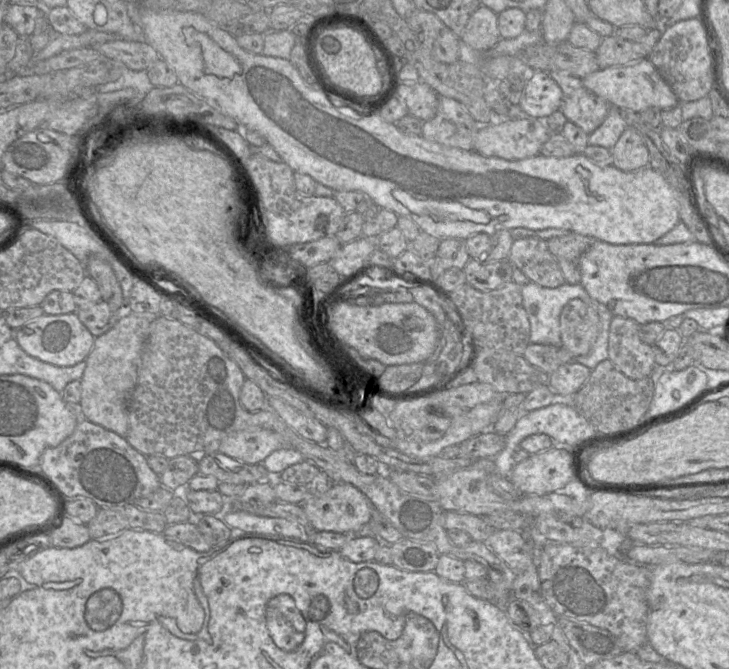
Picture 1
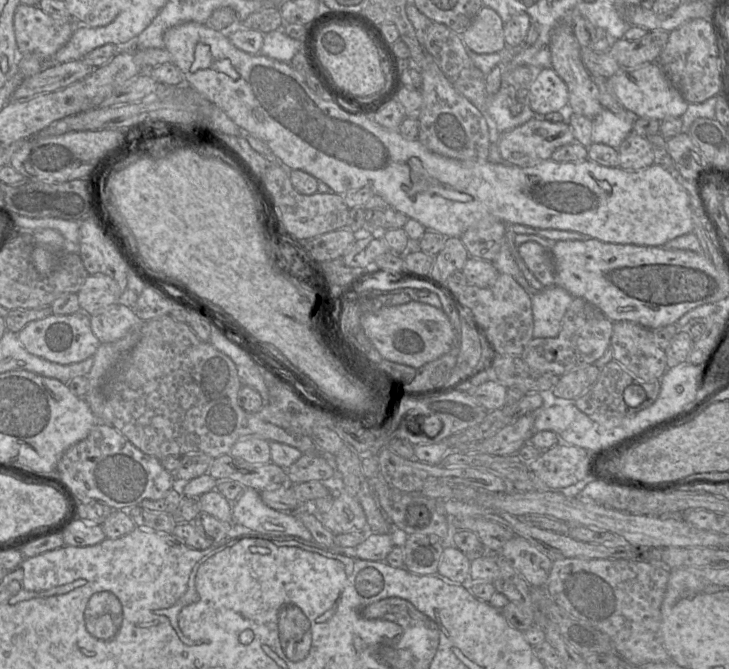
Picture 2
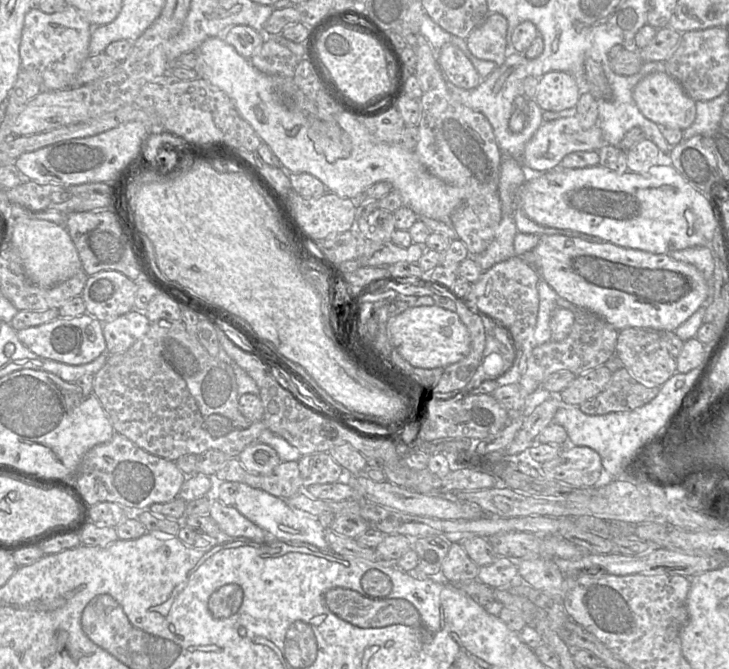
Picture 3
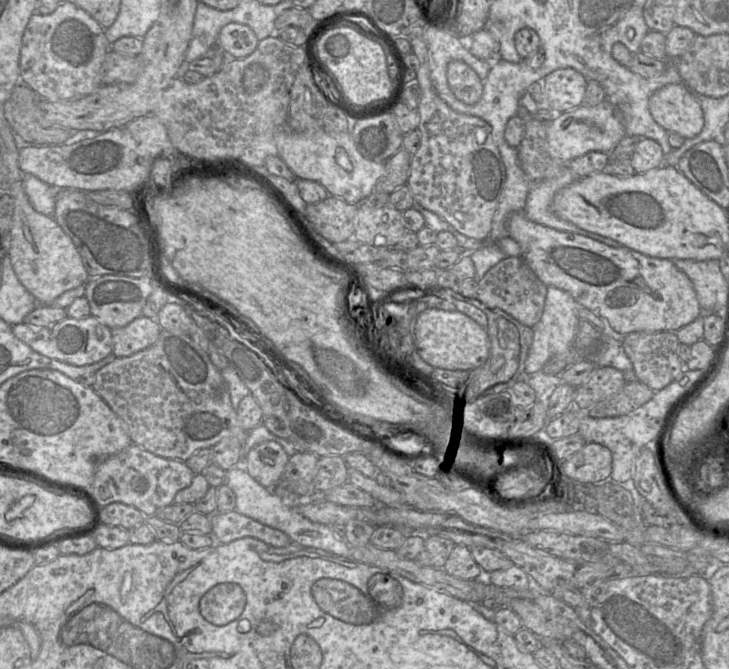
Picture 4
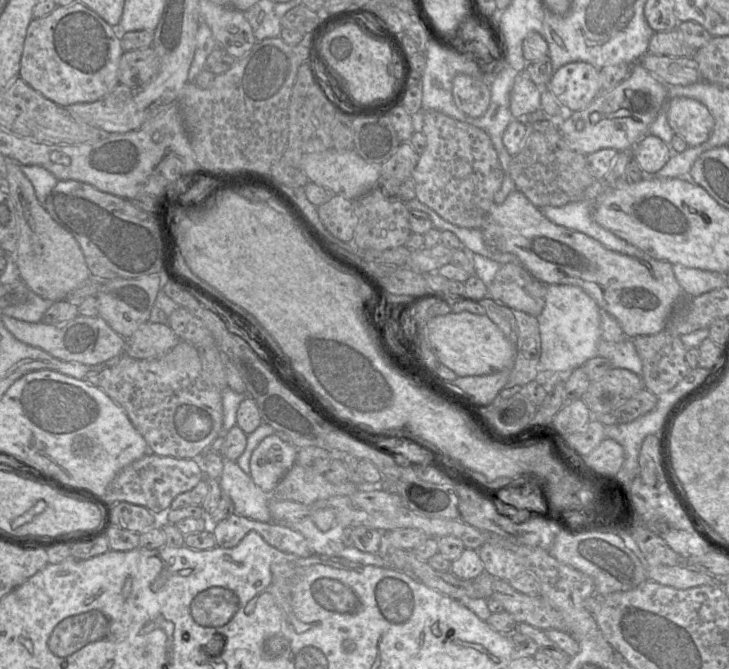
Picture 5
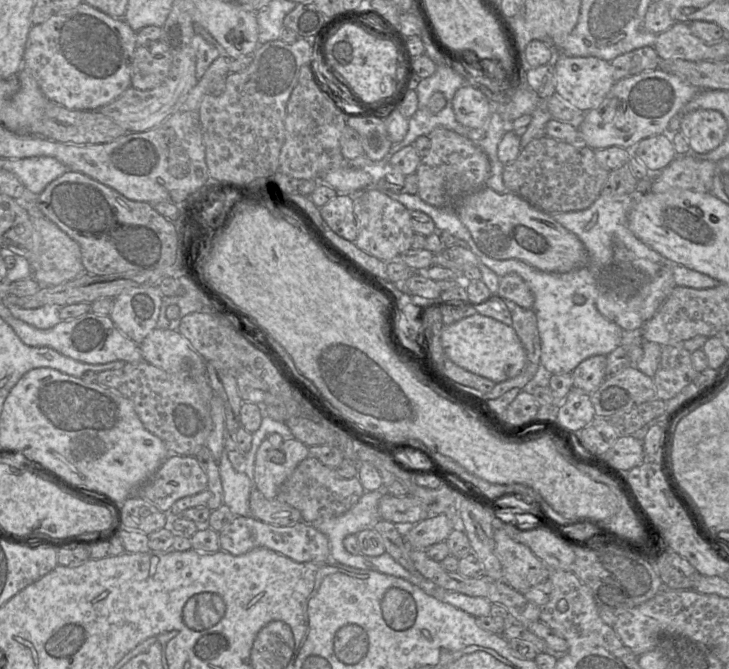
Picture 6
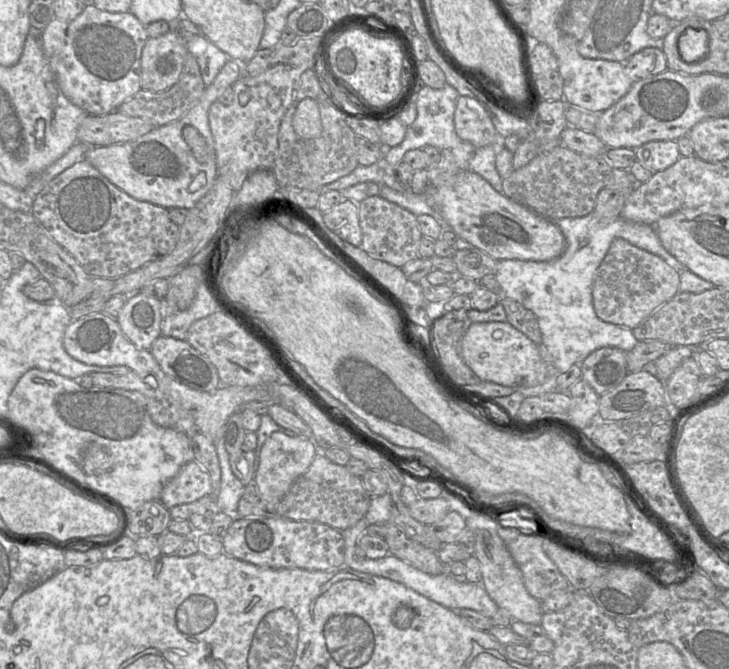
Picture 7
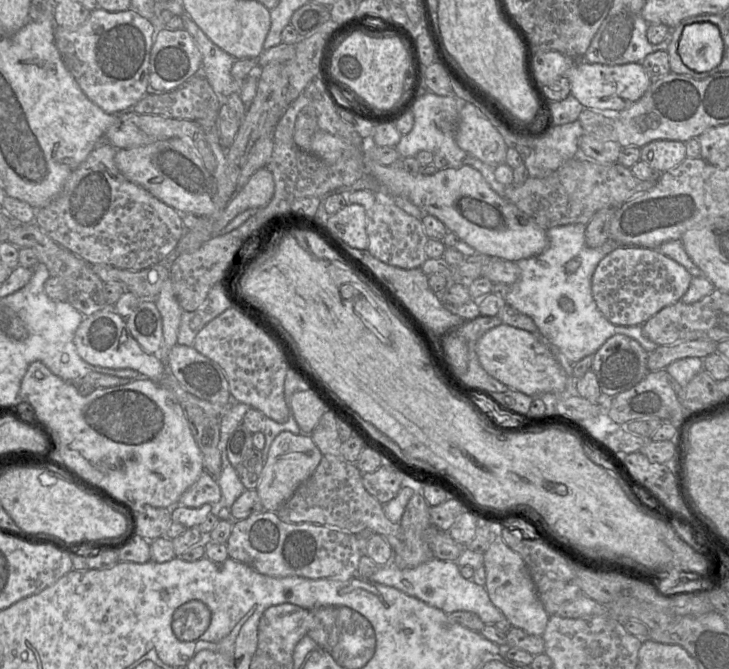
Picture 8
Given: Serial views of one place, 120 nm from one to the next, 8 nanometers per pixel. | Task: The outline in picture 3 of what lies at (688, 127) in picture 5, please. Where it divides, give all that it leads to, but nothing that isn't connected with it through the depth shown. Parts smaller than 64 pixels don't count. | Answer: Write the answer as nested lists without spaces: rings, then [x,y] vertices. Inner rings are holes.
[[[654,72],[633,89],[640,112],[660,128],[685,130],[696,118],[696,102],[667,72]]]

